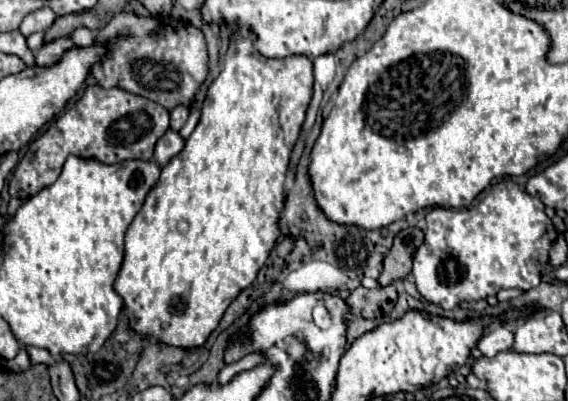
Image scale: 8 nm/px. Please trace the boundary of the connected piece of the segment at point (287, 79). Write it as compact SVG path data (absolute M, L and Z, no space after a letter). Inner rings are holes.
M252 30L242 36L240 34L230 36L230 46L224 56L224 68L206 92L206 100L200 110L198 126L194 128L190 138L186 138L182 152L176 154L162 168L162 174L160 174L158 182L154 184L154 188L148 192L142 210L136 214L136 218L132 220L132 224L126 230L124 260L122 260L122 268L118 272L114 288L124 298L124 306L132 312L130 328L136 330L138 334L156 336L164 344L172 344L172 346L180 346L180 348L202 346L206 342L206 338L212 334L212 330L218 326L218 322L220 322L222 314L226 312L226 308L230 306L230 302L256 280L258 270L264 266L276 238L280 236L278 222L280 222L280 214L284 210L284 180L286 180L286 172L288 172L288 164L290 164L290 152L300 136L304 114L306 114L306 108L312 98L312 84L314 84L312 60L302 54L294 54L294 56L286 56L286 58L264 58L254 48L254 40L256 40L256 34Z

